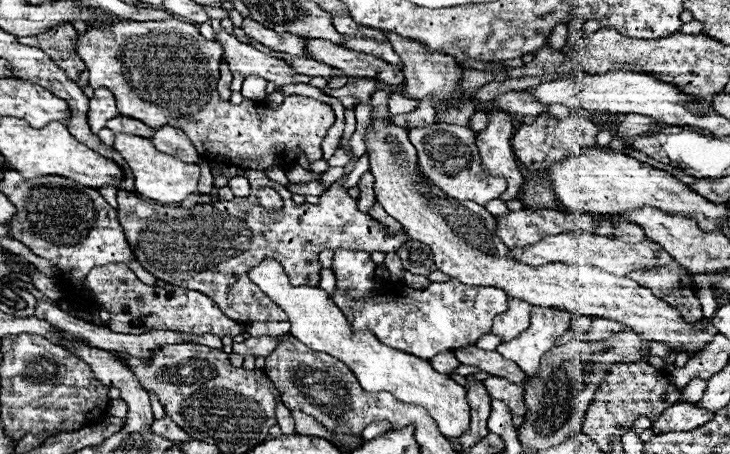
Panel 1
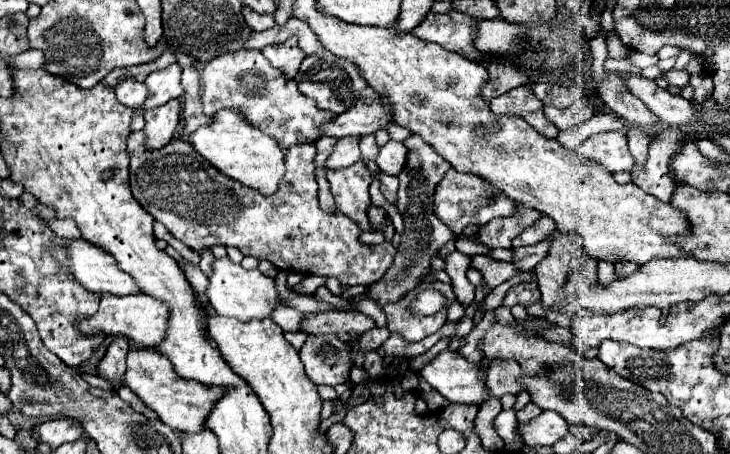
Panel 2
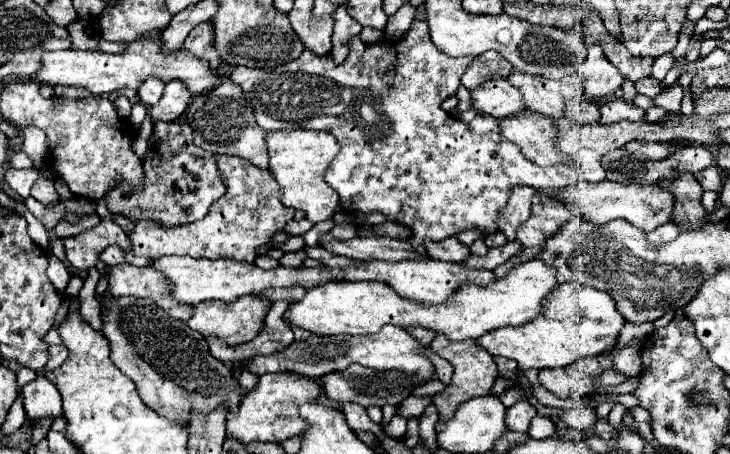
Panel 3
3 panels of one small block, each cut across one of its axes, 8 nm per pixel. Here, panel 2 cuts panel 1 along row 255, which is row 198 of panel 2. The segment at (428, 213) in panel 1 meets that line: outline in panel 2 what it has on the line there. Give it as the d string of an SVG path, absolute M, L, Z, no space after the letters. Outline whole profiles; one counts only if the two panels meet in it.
M456 168L448 170L448 174L440 180L440 184L436 186L436 192L434 192L434 214L438 220L442 220L454 232L454 236L464 234L464 228L468 224L482 228L492 218L510 216L510 214L514 214L514 206L516 206L516 202L512 202L500 188L490 186L490 182L486 182L484 178L478 178L476 174L458 172Z

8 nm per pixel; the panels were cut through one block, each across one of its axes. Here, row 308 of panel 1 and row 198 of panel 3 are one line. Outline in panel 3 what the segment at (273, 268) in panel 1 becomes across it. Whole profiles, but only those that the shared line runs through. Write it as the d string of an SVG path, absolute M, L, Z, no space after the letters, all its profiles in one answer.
M292 130L292 132L268 132L266 136L270 152L270 172L284 190L282 202L294 210L302 210L304 216L312 222L330 220L340 206L340 196L334 188L324 182L324 172L338 154L340 146L330 132L316 130Z

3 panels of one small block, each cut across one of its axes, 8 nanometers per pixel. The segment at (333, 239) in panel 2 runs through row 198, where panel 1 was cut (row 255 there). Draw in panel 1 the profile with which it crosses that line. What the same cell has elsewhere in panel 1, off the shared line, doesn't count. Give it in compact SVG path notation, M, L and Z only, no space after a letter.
M336 182L320 196L320 204L294 204L292 198L278 212L258 206L252 186L250 196L234 198L228 202L196 204L194 208L160 206L148 200L138 200L136 216L120 216L126 240L130 242L142 266L156 278L198 290L212 298L222 312L242 324L254 322L285 322L288 317L264 292L248 282L248 272L266 258L282 264L294 286L318 286L320 262L318 254L326 248L338 250L364 250L364 252L396 252L408 234L388 236L378 220L364 216L356 208L356 200L348 196Z

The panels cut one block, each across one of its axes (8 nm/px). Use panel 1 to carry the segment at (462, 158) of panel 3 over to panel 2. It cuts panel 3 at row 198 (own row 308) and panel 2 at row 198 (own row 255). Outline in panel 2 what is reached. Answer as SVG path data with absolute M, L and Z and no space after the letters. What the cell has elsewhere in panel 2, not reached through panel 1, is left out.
M356 162L342 170L328 170L326 178L330 182L330 192L336 200L338 210L356 220L362 226L362 230L370 230L370 222L366 216L366 210L370 206L370 170L362 162Z

